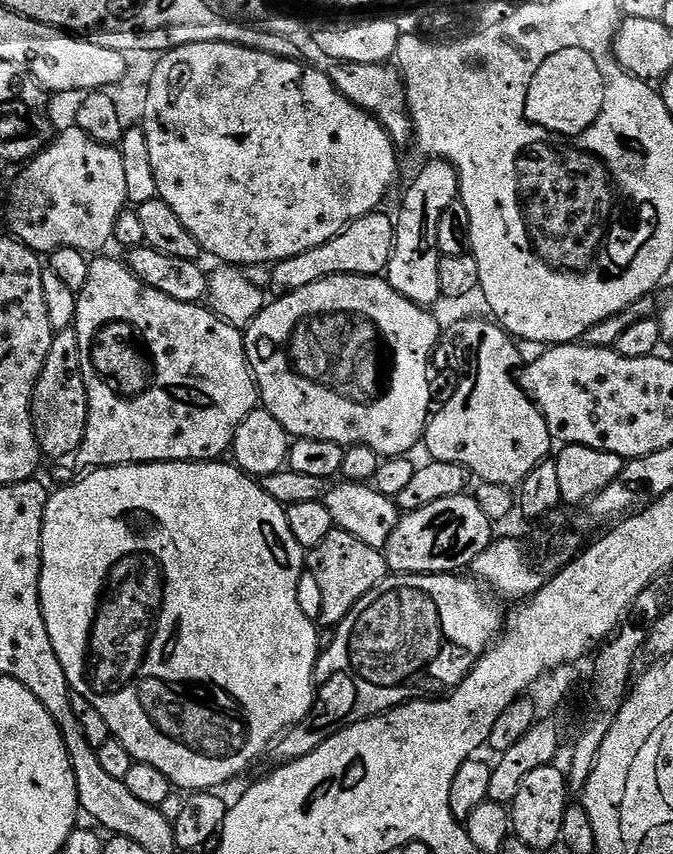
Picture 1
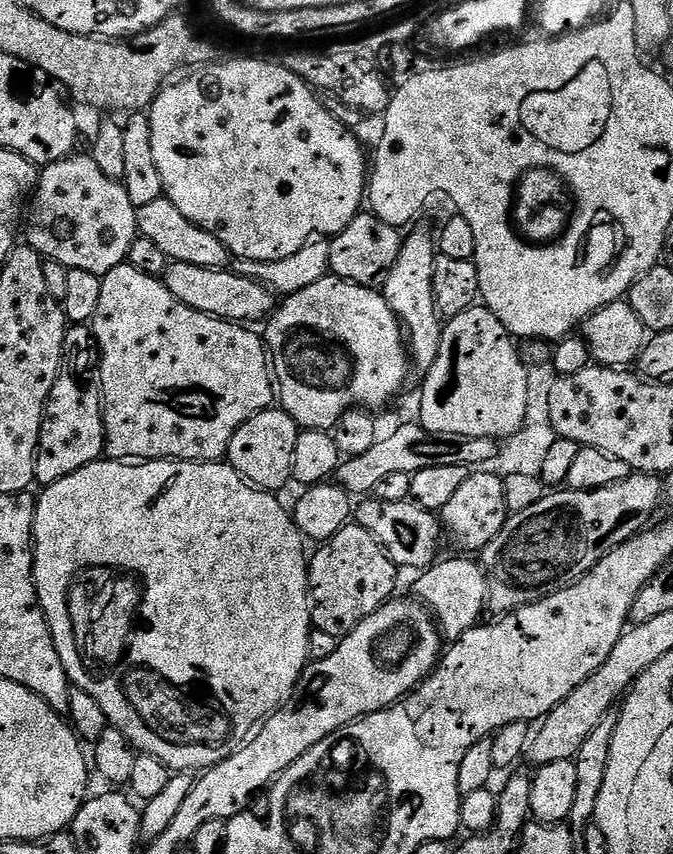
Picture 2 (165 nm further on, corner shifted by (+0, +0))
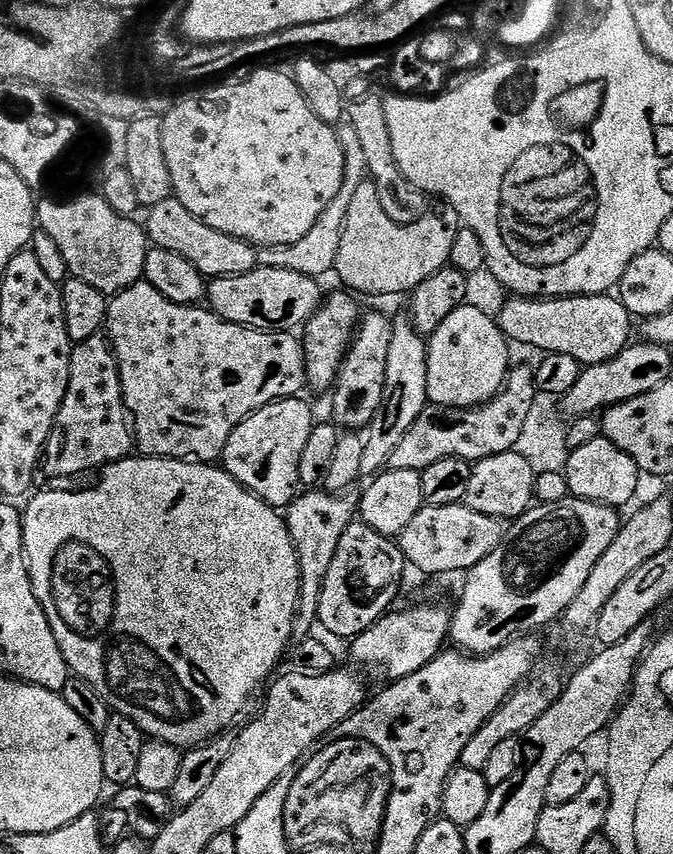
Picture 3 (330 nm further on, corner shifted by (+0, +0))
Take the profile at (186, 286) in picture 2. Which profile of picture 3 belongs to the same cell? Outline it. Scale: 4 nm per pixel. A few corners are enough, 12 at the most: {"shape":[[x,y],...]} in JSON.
{"shape":[[257,266],[217,276],[206,304],[263,332],[303,329],[320,311],[313,277]]}

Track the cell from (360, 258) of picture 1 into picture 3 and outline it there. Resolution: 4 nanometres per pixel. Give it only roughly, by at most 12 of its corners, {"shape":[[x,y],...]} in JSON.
{"shape":[[365,178],[334,276],[364,296],[411,294],[450,264],[462,221],[436,202],[390,222]]}

